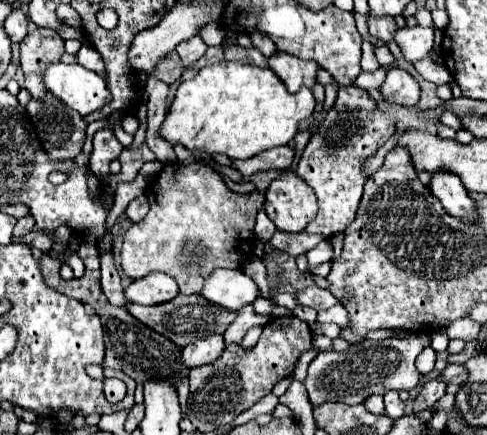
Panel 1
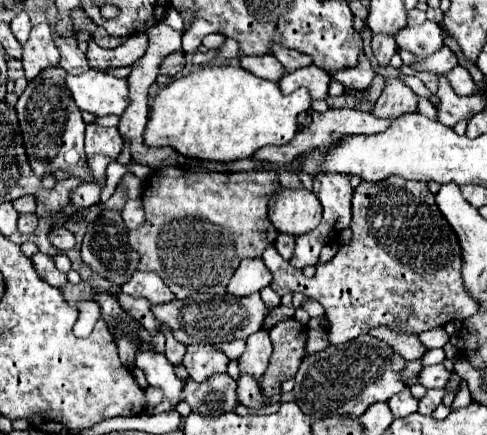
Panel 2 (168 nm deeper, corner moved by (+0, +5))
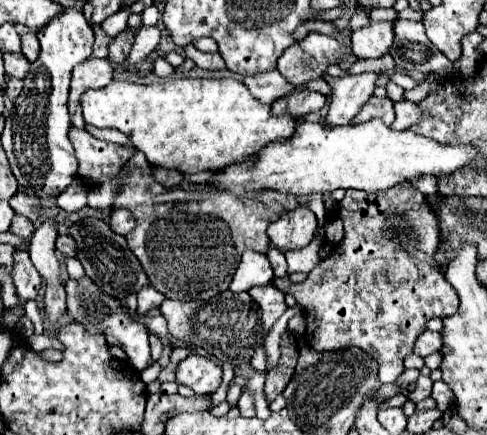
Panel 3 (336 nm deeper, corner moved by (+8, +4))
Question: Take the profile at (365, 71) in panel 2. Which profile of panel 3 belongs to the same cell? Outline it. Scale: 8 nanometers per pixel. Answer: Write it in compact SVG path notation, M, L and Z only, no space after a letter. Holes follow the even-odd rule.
M308 33L302 41L296 41L278 59L278 71L292 83L302 85L310 79L322 77L328 63L342 61L344 47L328 35Z

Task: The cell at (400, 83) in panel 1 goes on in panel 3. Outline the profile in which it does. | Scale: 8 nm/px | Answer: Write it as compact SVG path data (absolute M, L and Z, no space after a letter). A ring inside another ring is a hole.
M370 97L366 105L360 109L360 113L354 117L354 123L366 123L374 117L380 117L386 125L392 125L394 121L394 103L390 99Z

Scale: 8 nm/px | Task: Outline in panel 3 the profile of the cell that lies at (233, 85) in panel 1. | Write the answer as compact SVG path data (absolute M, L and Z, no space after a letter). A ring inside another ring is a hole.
M114 79L102 89L88 89L82 97L84 121L94 127L114 127L122 131L136 151L142 151L150 165L176 169L180 173L218 171L244 161L256 149L276 139L288 139L296 121L288 115L268 117L268 105L254 99L248 87L236 79L168 79L156 83L130 83Z

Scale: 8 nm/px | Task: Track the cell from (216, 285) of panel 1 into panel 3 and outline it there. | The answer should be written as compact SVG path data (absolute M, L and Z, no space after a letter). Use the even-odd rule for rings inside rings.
M248 249L242 253L240 265L238 265L234 279L230 283L230 291L232 293L248 291L254 285L268 285L272 279L274 279L274 273L272 273L266 253Z

